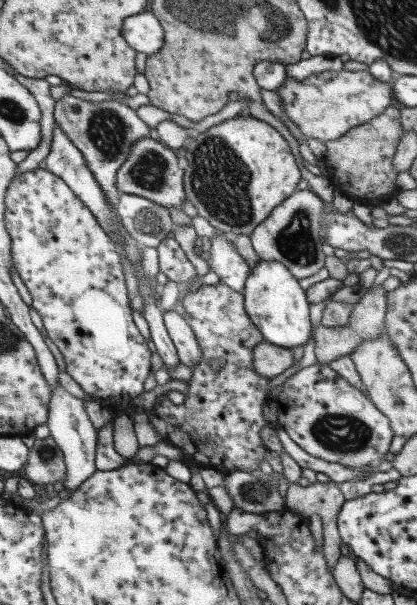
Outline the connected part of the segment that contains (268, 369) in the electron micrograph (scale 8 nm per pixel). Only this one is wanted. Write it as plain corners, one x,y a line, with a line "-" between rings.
263,341
254,350
254,371
259,375
273,379
293,366
293,353
290,350

